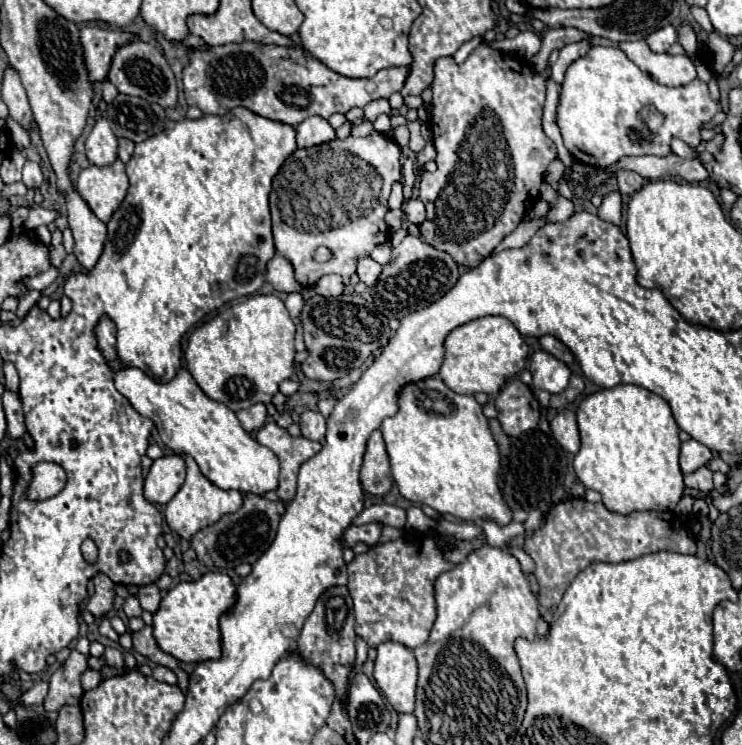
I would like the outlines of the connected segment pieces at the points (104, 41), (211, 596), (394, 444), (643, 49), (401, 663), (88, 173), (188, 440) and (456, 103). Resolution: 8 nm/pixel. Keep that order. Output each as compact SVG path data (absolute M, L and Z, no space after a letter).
M84 26L80 30L80 38L84 44L84 58L88 64L88 72L92 76L92 82L104 80L108 74L108 64L120 44L126 44L132 40L132 34L100 28L100 26Z
M208 572L196 582L180 582L162 598L160 610L154 614L154 638L158 646L180 662L218 660L222 656L220 618L228 614L238 598L238 588L228 574Z
M438 376L422 380L420 384L408 384L400 394L400 410L396 416L390 416L380 426L390 456L392 476L398 484L398 490L404 498L420 504L428 504L440 514L452 514L458 520L492 520L498 526L512 522L512 510L502 498L498 488L500 472L500 450L490 432L488 418L482 412L482 406L468 394L452 392Z
M644 40L620 42L618 48L648 76L664 86L684 86L696 78L696 68L688 56L656 54Z
M392 640L382 642L376 650L374 680L378 688L398 712L414 712L418 668L412 650Z
M116 158L116 162L108 166L84 168L76 180L76 188L80 196L88 202L92 212L102 222L108 222L112 212L120 206L128 192L128 176L124 162Z
M106 318L96 326L96 338L100 350L114 370L116 388L130 400L130 404L146 418L154 420L160 438L174 452L184 452L192 456L200 472L220 490L238 490L244 494L264 496L278 488L280 462L270 448L260 446L244 428L240 426L236 414L220 402L204 396L196 380L188 370L180 370L170 382L156 382L138 368L120 368L116 358L116 330Z
M480 44L468 58L464 64L454 64L452 58L440 58L436 60L436 68L434 68L434 80L432 86L434 90L434 98L432 98L432 112L430 112L430 130L432 130L432 138L436 144L436 172L422 172L420 178L420 200L426 206L426 222L420 226L420 234L424 236L424 240L428 244L432 244L434 248L440 248L442 252L448 252L458 264L464 264L468 268L478 266L484 258L488 258L492 254L492 250L508 236L514 232L514 228L524 220L524 212L528 212L534 202L540 196L540 186L544 182L544 172L548 168L548 164L556 158L556 144L544 134L542 130L542 112L544 112L544 100L546 100L546 76L534 72L534 68L520 58L512 58L508 54L502 54L498 50L488 48L486 44Z

